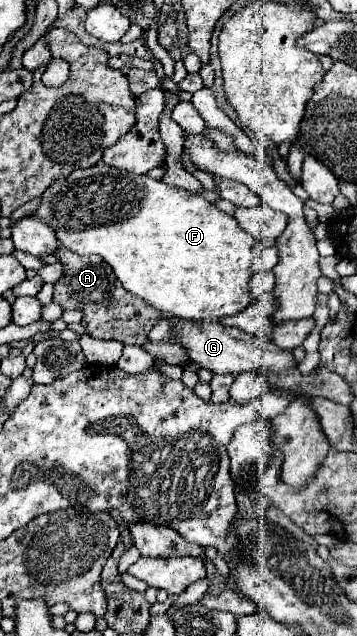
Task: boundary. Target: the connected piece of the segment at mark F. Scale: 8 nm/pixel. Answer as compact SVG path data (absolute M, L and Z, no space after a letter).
M98 162L98 166L88 170L78 168L68 178L54 182L42 194L42 204L34 216L44 220L68 250L102 256L104 262L112 266L122 286L144 298L150 306L160 310L162 316L218 322L218 318L234 316L252 304L248 284L252 276L250 264L254 240L240 230L232 216L220 212L200 194L168 186L166 182L148 176L134 176Z

